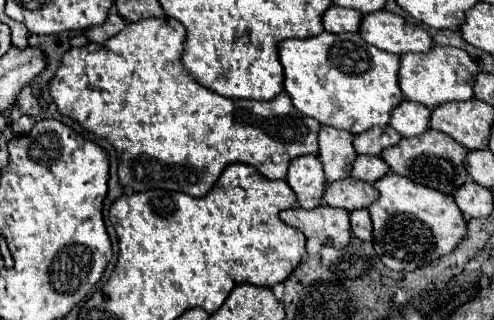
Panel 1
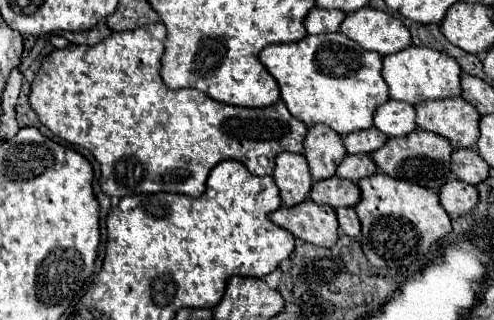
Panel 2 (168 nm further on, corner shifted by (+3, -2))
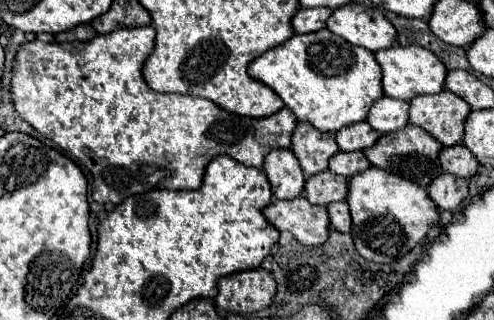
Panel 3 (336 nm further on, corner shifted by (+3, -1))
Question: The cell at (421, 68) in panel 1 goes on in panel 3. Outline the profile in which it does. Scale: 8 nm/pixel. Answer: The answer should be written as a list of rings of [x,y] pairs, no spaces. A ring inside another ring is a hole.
[[[410,44],[410,46],[392,46],[386,50],[378,50],[376,62],[382,68],[382,86],[384,94],[398,100],[412,100],[420,94],[438,94],[446,88],[446,66],[440,62],[440,58],[422,46]]]

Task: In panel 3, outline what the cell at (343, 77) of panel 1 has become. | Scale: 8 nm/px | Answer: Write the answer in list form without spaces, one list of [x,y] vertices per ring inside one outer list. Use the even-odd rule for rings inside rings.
[[[318,30],[318,32],[310,32],[310,34],[292,36],[288,42],[284,42],[276,48],[270,48],[262,56],[254,58],[248,64],[248,74],[252,78],[264,82],[266,86],[270,86],[282,98],[284,106],[294,112],[294,116],[298,120],[310,122],[312,126],[316,126],[322,132],[338,132],[344,126],[364,122],[372,102],[376,102],[376,98],[384,96],[382,70],[376,64],[374,54],[366,48],[358,48],[358,46],[346,42],[344,38],[332,34],[330,30]]]

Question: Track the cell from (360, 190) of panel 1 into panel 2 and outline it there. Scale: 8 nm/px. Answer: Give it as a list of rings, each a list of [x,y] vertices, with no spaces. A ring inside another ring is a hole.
[[[340,177],[316,181],[310,191],[310,199],[330,207],[354,207],[360,201],[360,189],[356,183]]]

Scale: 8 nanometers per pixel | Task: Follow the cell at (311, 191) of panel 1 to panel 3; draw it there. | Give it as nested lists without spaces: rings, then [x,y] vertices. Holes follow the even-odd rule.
[[[286,148],[272,150],[266,156],[264,172],[268,174],[274,198],[292,200],[304,192],[306,176],[300,170],[300,164],[296,162],[296,156],[292,154],[292,150],[286,150]]]

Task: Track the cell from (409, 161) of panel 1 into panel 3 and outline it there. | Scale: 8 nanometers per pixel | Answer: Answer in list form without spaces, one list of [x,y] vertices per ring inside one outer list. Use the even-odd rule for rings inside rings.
[[[408,124],[398,132],[380,136],[376,146],[364,150],[364,154],[372,162],[372,166],[382,168],[382,170],[386,170],[390,174],[396,174],[396,176],[400,176],[404,180],[416,182],[420,186],[428,186],[432,182],[432,178],[442,174],[442,166],[440,166],[440,160],[438,160],[442,148],[444,146],[440,142],[436,142],[436,138],[432,138],[424,128]]]

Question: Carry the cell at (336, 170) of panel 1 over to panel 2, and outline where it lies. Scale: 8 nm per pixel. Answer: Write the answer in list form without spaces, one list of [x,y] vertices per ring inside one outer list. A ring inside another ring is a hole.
[[[312,125],[304,137],[304,157],[314,181],[328,179],[346,155],[342,137],[328,125]]]

